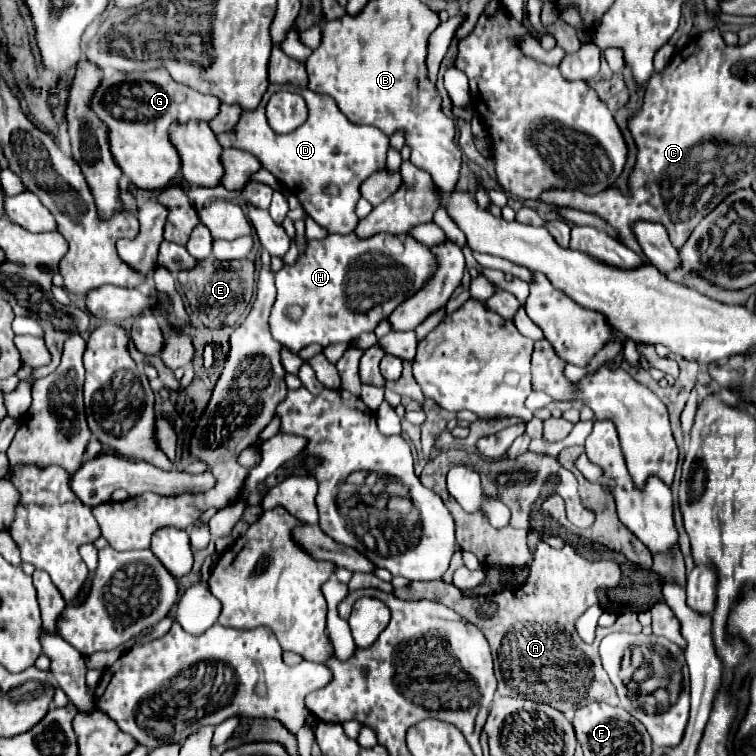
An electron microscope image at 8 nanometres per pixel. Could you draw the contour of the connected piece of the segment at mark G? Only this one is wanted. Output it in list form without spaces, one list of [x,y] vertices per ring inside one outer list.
[[[164,68],[148,72],[114,72],[104,78],[92,100],[92,110],[110,126],[112,156],[122,172],[144,190],[164,190],[180,178],[180,154],[170,142],[170,124],[190,120],[212,120],[220,112],[216,96],[200,94],[194,88],[178,84]]]

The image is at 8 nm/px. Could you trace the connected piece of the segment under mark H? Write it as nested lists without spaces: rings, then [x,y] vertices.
[[[352,232],[310,240],[306,254],[296,264],[276,272],[278,296],[270,314],[272,338],[290,352],[298,352],[308,344],[352,344],[362,332],[374,332],[380,320],[422,290],[436,270],[438,262],[432,250],[410,234],[380,234],[360,240]]]

